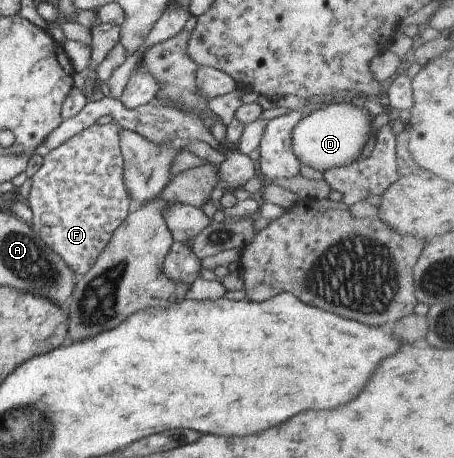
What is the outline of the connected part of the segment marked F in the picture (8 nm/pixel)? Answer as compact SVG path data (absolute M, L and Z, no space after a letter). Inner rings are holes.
M114 120L106 125L92 124L43 155L43 164L31 177L31 189L24 200L33 214L29 222L38 238L74 273L81 277L96 262L113 232L131 213L131 199L123 185L124 162L119 147L119 129Z

